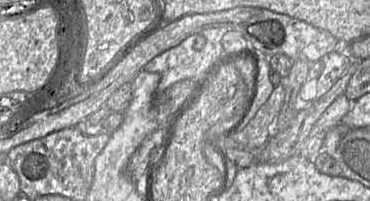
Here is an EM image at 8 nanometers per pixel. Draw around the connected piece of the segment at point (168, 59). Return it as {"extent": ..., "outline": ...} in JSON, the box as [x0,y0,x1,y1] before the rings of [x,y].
{"extent":[143,28,227,92],"outline":[[[209,28],[203,30],[200,34],[205,37],[206,43],[200,50],[194,49],[194,43],[198,38],[198,34],[190,35],[179,45],[154,57],[144,66],[143,70],[160,74],[161,80],[157,86],[157,92],[163,92],[180,80],[197,81],[225,53],[222,46],[222,38],[227,32],[227,28]]]}

